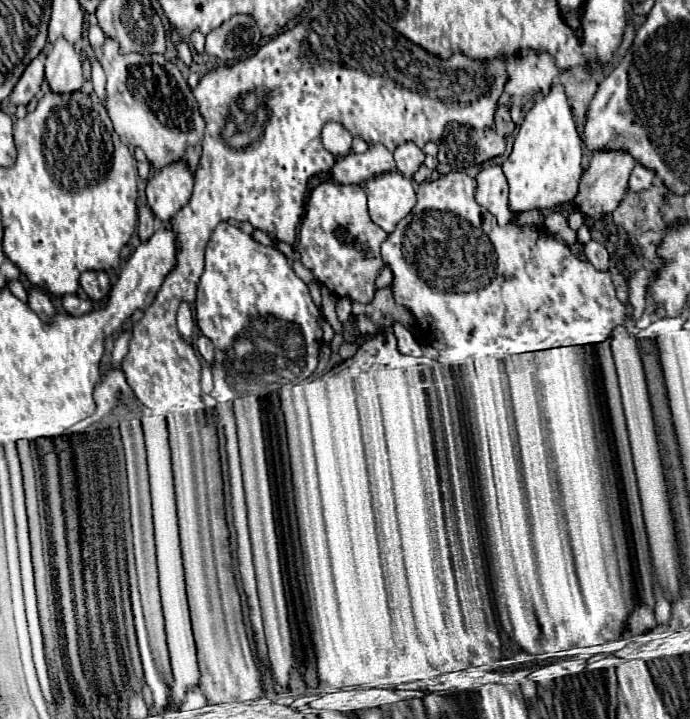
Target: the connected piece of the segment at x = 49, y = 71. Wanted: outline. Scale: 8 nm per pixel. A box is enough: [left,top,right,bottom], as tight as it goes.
[45,38,85,94]

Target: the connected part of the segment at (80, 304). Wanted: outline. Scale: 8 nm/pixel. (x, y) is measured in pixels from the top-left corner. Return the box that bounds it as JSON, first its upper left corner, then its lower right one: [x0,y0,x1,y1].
[62,294,93,316]

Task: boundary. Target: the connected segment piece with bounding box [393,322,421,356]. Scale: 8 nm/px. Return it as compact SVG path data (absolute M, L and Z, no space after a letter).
M399 322L393 324L393 332L397 336L397 346L399 346L399 352L401 354L409 354L409 356L421 356L421 348L419 344L415 342L413 334Z

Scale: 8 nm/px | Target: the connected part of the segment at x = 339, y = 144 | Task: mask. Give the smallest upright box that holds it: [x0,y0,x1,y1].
[321,122,353,156]

